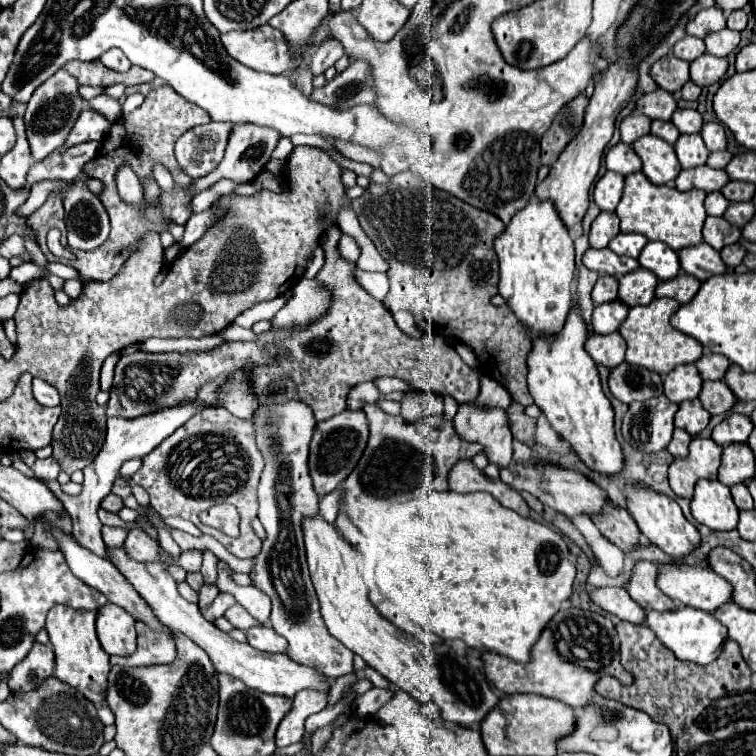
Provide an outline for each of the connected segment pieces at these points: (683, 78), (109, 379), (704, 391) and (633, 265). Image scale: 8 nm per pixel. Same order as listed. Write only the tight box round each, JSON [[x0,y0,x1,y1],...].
[[651,56,689,92],[101,352,119,390],[699,380,737,414],[583,248,639,278]]

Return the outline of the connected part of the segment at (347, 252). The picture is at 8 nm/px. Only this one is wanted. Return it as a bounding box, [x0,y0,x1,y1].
[337,234,359,262]

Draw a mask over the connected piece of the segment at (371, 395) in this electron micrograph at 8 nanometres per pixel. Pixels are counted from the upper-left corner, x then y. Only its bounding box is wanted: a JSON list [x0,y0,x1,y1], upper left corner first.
[347,382,379,410]

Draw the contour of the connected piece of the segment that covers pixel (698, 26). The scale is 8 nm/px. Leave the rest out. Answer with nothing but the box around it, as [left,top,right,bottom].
[687,6,727,38]

